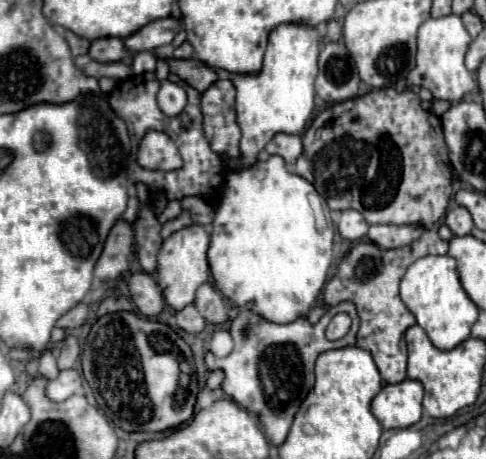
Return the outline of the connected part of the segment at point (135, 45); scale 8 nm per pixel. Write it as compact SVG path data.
M166 17L166 19L158 19L152 21L148 25L144 25L142 29L138 29L136 33L132 33L130 37L124 39L126 49L130 49L132 53L140 53L140 51L154 51L160 45L172 43L172 39L176 37L176 33L182 29L182 23L174 17Z

